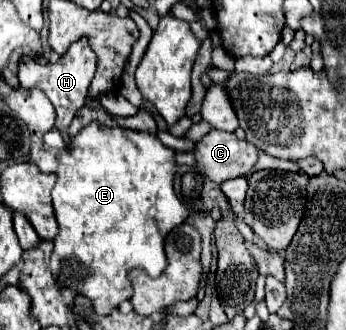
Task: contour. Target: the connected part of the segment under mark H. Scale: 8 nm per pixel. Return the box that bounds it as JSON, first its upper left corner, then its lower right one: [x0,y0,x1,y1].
[19,40,97,142]

